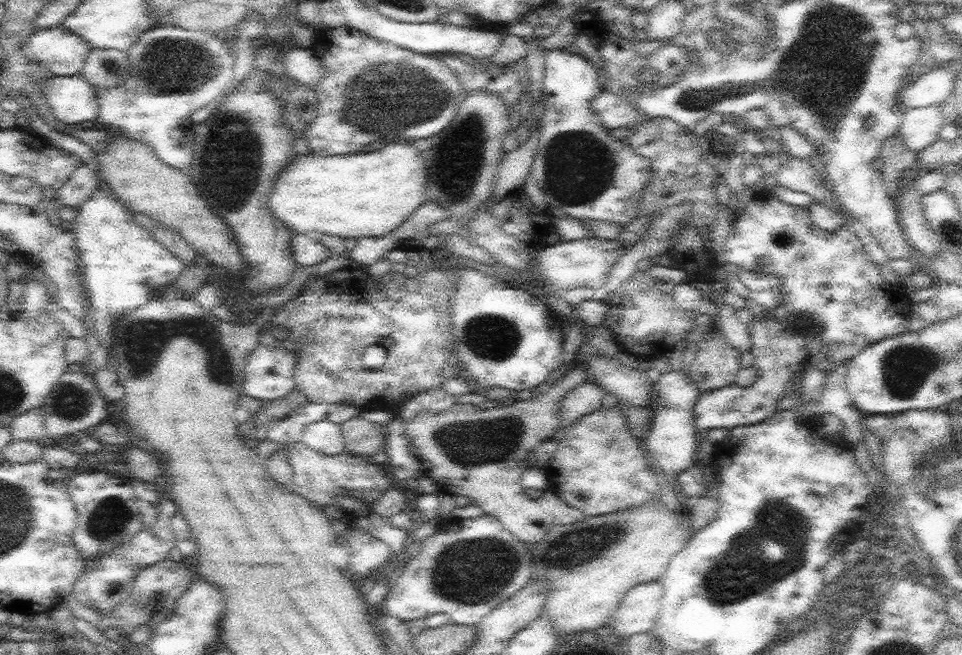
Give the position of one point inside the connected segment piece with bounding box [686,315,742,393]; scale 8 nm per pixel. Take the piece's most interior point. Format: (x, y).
(717, 364)

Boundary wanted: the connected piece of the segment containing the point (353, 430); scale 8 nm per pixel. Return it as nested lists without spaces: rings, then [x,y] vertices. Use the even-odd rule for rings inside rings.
[[[358,415],[343,422],[341,431],[348,453],[371,458],[385,451],[387,434],[385,427],[379,423],[370,422]]]

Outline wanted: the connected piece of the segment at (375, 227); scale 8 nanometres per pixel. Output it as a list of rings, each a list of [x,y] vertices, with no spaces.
[[[408,141],[390,142],[388,146],[366,154],[358,152],[326,157],[298,154],[284,169],[284,174],[278,176],[278,182],[273,186],[274,194],[269,198],[269,207],[294,235],[316,231],[342,238],[379,237],[396,230],[427,201],[428,177],[424,155]]]

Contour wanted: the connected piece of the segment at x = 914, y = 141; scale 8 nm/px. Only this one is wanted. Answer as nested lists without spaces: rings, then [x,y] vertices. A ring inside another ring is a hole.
[[[941,105],[926,106],[922,108],[922,114],[920,108],[912,108],[906,116],[904,114],[896,135],[900,135],[905,145],[918,154],[930,145],[941,142],[941,129],[945,122]]]

